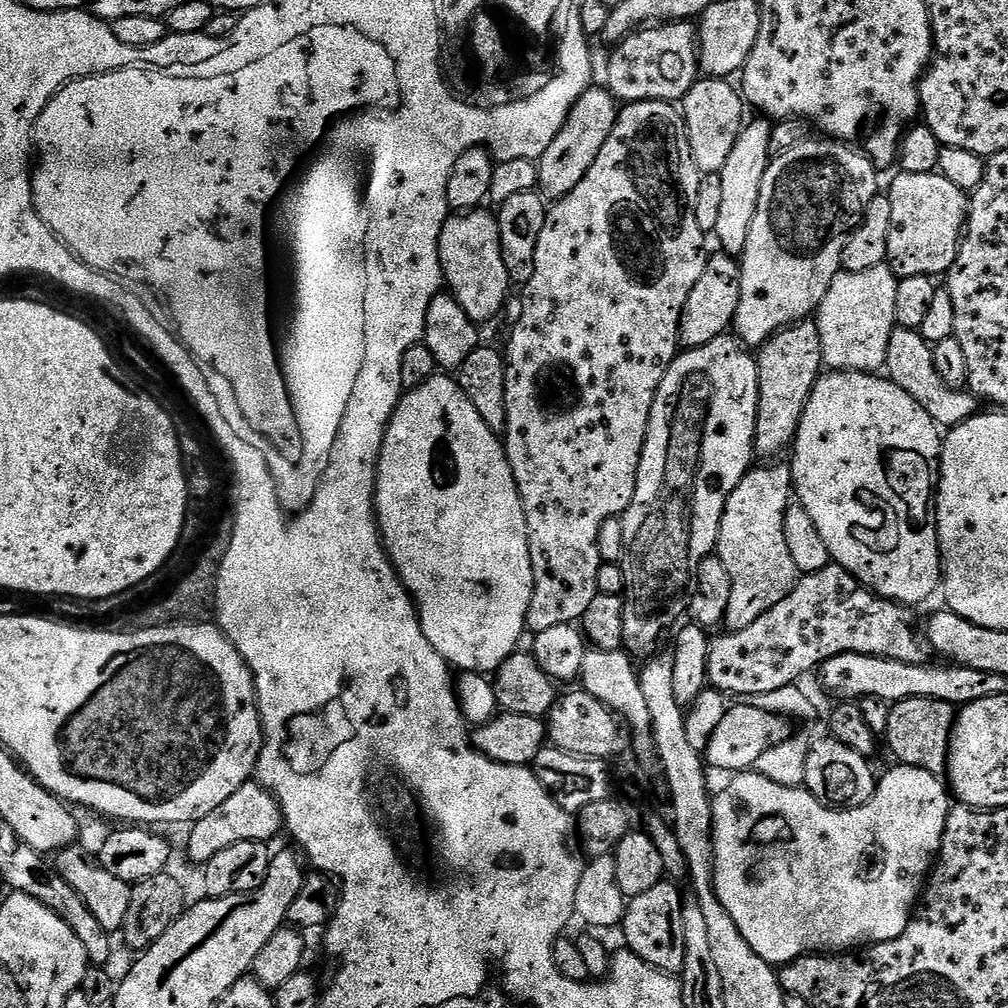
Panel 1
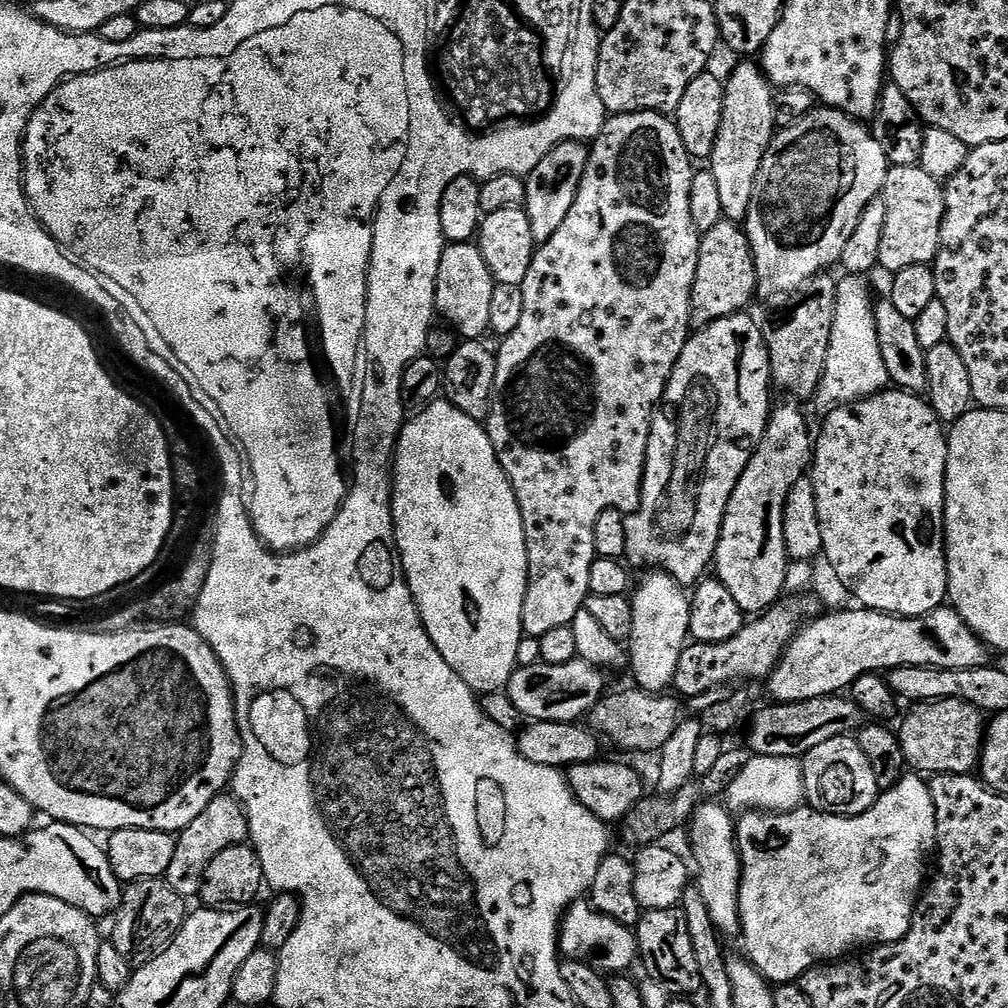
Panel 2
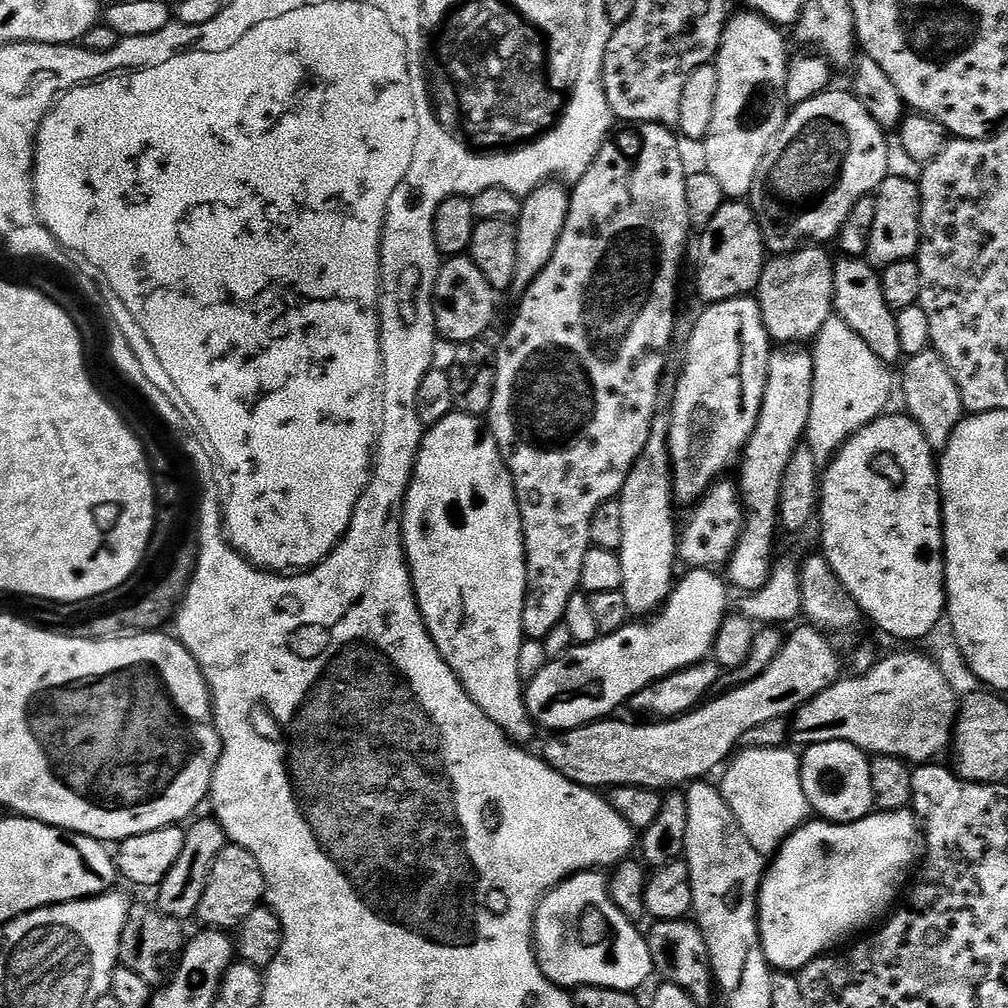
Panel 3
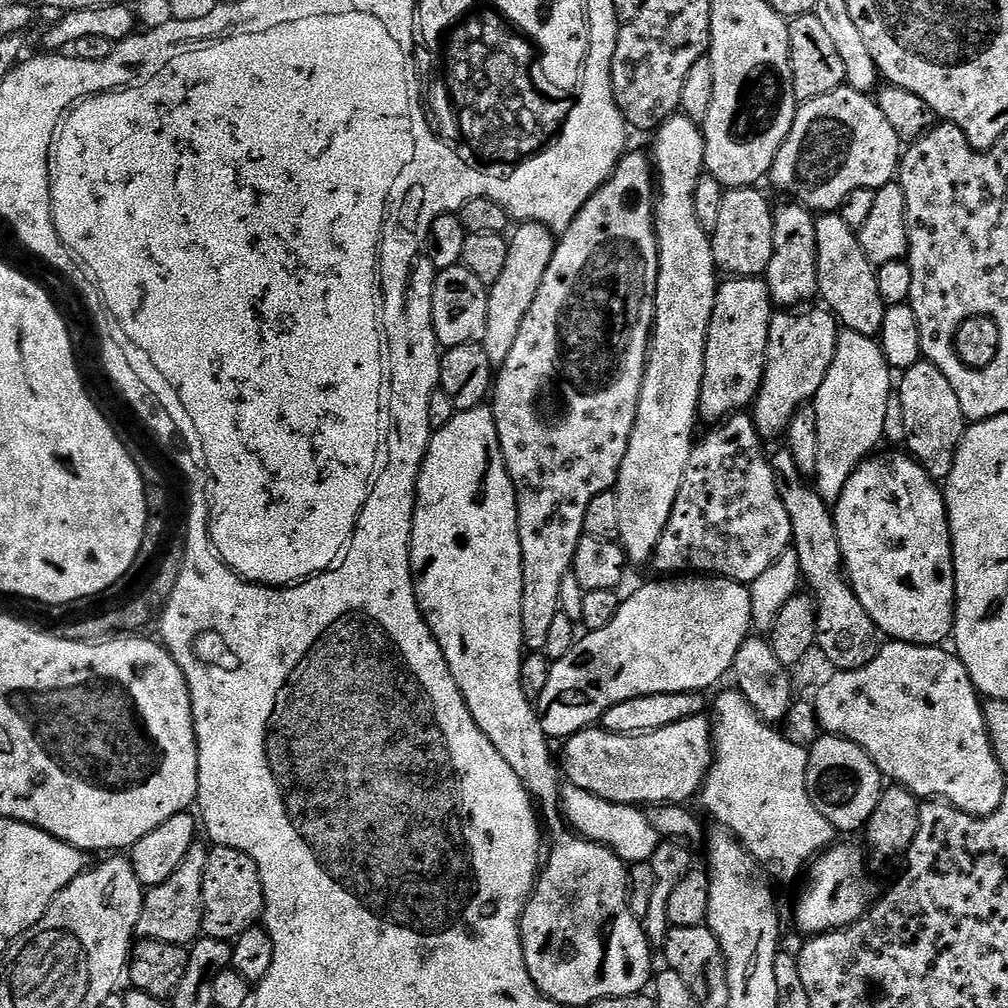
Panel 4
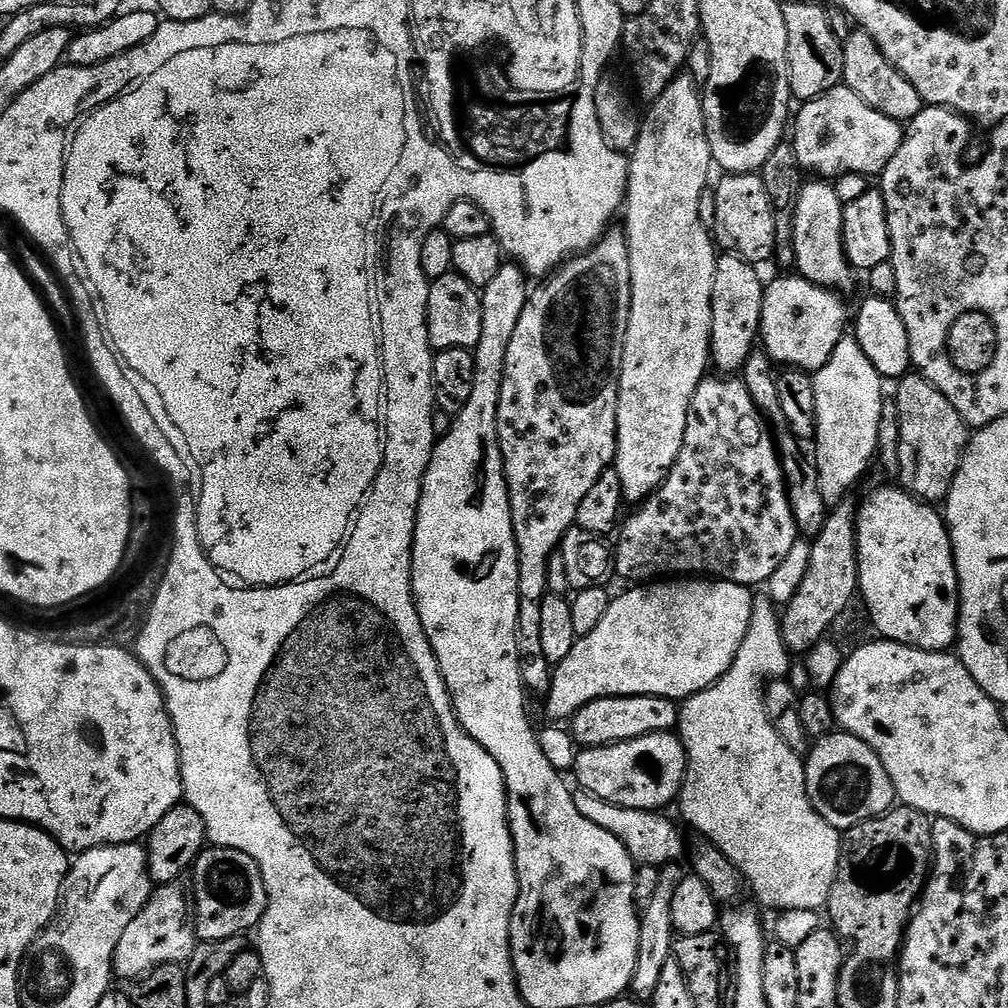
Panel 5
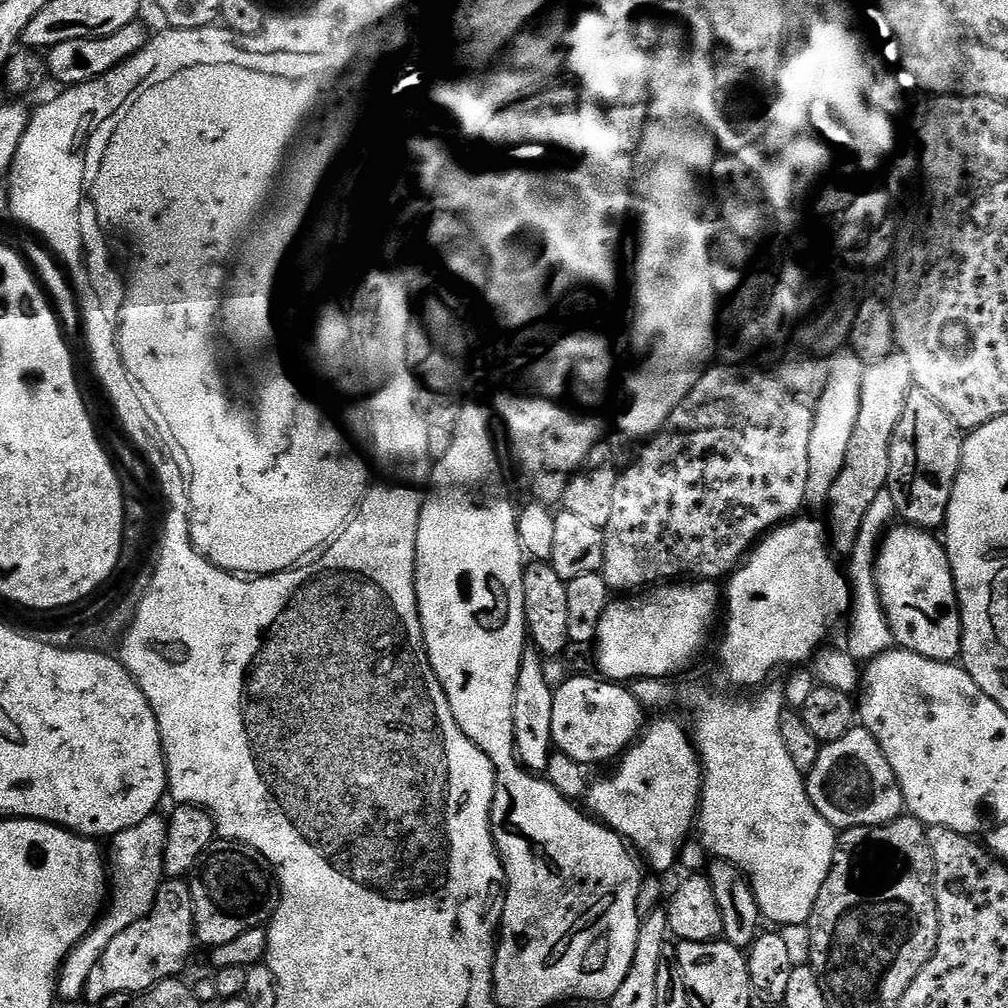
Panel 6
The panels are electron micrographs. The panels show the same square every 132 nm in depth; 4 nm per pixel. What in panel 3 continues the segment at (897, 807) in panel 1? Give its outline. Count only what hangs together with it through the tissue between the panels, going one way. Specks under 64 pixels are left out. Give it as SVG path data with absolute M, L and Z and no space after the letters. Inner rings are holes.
M876 810L870 816L863 816L860 820L855 820L853 824L834 824L823 818L816 818L809 823L803 824L795 834L788 837L780 845L780 851L775 853L774 859L767 865L764 874L764 885L760 887L760 936L763 938L764 953L769 964L772 965L773 969L779 970L784 974L799 973L800 969L805 968L812 960L817 960L819 956L831 953L835 949L832 947L847 932L858 931L868 919L877 919L876 921L879 921L885 914L891 913L894 908L892 903L895 902L896 895L900 892L900 887L904 883L906 883L905 885L909 883L910 877L913 875L921 856L922 824L921 821L916 819L915 812L911 810L903 812L881 812Z

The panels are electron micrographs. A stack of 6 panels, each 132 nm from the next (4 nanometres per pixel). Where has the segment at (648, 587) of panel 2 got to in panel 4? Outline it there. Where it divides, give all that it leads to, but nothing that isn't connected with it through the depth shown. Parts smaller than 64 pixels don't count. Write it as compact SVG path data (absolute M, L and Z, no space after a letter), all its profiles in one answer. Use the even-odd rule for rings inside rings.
M673 114L655 129L656 145L650 148L650 156L654 161L654 180L658 185L658 191L654 196L654 223L656 225L656 244L658 245L658 282L656 283L656 316L652 319L652 338L648 345L648 365L644 371L644 381L640 391L640 401L638 402L638 414L634 422L634 430L630 434L630 446L626 450L626 458L622 458L620 473L616 479L615 494L618 498L618 526L620 527L619 543L622 545L625 557L636 564L647 565L652 559L652 553L658 546L658 538L662 538L662 530L672 513L674 502L678 498L678 490L682 486L682 474L686 470L686 462L690 462L690 454L694 447L694 436L692 431L698 425L698 413L700 411L700 387L704 377L704 351L708 341L708 323L712 317L712 311L716 305L716 289L718 287L718 269L714 262L712 253L712 242L709 233L704 231L704 227L698 222L694 214L694 190L698 186L701 176L705 175L704 166L704 133L701 125L697 121L691 120L689 116L683 114Z

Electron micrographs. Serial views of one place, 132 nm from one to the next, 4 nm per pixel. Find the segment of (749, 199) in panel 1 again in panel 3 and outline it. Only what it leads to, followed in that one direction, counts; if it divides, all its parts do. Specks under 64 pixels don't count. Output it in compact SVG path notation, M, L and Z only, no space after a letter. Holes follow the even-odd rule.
M751 10L743 11L737 16L735 13L724 28L724 37L714 61L718 70L718 102L715 103L710 134L702 144L703 167L721 184L724 195L728 198L744 198L751 193L754 178L766 154L776 143L777 134L783 130L790 111L784 99L790 63L790 51L788 52L788 44L784 41L785 33L777 25L771 24L765 16L759 16Z

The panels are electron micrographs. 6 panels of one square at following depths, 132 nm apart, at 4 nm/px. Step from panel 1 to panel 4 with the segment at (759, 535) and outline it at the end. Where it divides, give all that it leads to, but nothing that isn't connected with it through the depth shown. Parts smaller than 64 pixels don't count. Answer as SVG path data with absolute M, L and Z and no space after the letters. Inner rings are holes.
M823 307L811 308L777 311L768 324L764 380L754 401L754 419L761 437L783 437L787 433L788 423L797 409L815 401L826 370L830 370L830 362L834 362L838 321Z

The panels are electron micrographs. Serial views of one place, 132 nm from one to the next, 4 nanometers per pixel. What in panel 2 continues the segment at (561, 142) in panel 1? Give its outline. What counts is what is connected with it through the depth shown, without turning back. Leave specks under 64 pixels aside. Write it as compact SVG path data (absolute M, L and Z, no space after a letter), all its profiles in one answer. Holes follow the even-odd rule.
M567 140L565 144L559 144L554 150L550 150L550 154L546 154L546 158L542 158L542 162L538 162L538 166L534 166L534 170L526 178L526 207L537 245L554 238L558 226L566 222L566 214L570 214L574 198L578 198L578 186L586 170L589 151L587 143Z

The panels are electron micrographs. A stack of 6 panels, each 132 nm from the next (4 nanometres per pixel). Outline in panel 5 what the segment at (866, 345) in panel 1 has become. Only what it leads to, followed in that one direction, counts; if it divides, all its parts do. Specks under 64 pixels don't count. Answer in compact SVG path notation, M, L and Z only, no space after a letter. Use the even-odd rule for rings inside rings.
M845 334L834 346L834 354L830 354L830 362L822 366L812 376L814 382L814 399L818 401L816 415L816 456L814 463L818 470L818 478L822 486L822 498L828 505L840 503L849 495L848 491L863 478L876 456L876 447L880 444L880 423L884 420L884 377L870 366L870 358L862 354L862 346L858 346L855 335Z

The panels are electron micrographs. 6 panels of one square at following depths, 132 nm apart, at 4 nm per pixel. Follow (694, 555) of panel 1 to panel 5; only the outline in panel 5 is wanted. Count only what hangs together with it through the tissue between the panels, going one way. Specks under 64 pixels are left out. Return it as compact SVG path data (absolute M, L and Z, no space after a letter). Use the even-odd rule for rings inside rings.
M724 254L717 259L712 291L712 346L710 360L721 373L736 374L760 340L765 281L760 281L757 265L740 256Z

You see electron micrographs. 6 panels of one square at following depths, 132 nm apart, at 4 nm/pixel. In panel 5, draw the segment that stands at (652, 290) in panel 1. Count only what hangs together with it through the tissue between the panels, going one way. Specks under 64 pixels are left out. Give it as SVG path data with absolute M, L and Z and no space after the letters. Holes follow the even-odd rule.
M609 230L601 240L587 252L582 252L570 260L564 261L555 272L551 273L529 295L526 306L522 310L522 318L518 318L518 327L514 330L514 338L510 342L510 350L506 350L504 359L504 377L502 378L502 394L498 402L498 442L504 459L504 477L508 483L508 497L510 510L514 522L514 534L518 546L518 626L516 627L516 641L518 642L518 662L520 663L520 677L525 689L529 693L537 692L540 698L547 697L552 685L552 672L542 651L542 602L550 593L547 578L550 570L550 558L557 555L564 536L576 523L578 506L586 494L590 494L594 482L602 478L602 474L613 467L616 458L616 423L618 422L618 390L620 389L620 371L622 370L622 350L624 349L624 335L630 322L632 309L632 279L630 278L630 250L628 237L623 231Z

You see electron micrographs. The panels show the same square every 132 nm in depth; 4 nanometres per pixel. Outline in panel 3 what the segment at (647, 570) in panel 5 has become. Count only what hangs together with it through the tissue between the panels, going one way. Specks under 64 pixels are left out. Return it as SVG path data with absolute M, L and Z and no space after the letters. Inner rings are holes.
M721 478L708 489L701 500L691 505L688 521L683 521L678 532L678 556L688 563L689 569L707 568L716 570L727 565L744 533L746 513L744 499L740 497L740 486L735 479Z

